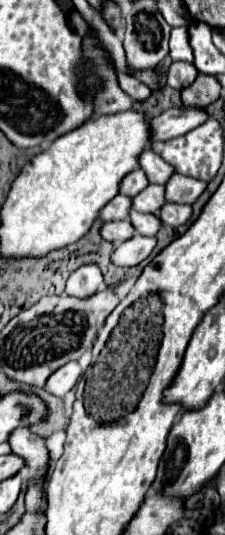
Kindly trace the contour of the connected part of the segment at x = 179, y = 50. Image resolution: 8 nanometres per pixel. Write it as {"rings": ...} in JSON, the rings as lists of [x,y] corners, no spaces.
{"rings":[[[173,28],[173,30],[171,30],[169,48],[171,48],[171,58],[173,58],[173,60],[193,62],[193,52],[191,52],[191,46],[189,46],[187,28]]]}

